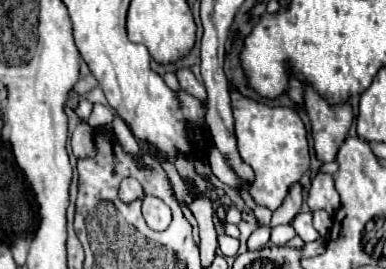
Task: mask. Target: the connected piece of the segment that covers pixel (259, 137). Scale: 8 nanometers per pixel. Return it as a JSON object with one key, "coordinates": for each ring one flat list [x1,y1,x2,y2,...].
{"coordinates":[[231,88,231,106,233,106,233,116,235,116,237,152,239,152,241,160,243,160,245,164,249,164,249,166,253,168,253,172,255,172,255,178,253,178,251,182,243,182,239,176,237,176,237,180,241,182,241,188,251,194,251,198,255,200,255,204,265,206,265,208,269,208,271,212,275,212,275,210,283,204,283,200,285,200,285,196,287,196,291,184,295,184,297,180,301,180,303,172,305,172,307,166,309,166,307,128,305,128,303,120,299,118,297,108,293,108,293,106,267,106,267,104,263,104,263,102,257,102,257,100,253,100,253,98,243,96,243,94,241,94,239,90,235,90,235,88]]}

